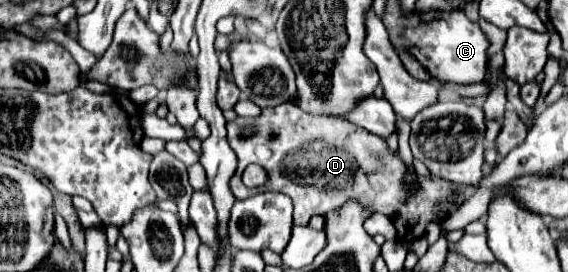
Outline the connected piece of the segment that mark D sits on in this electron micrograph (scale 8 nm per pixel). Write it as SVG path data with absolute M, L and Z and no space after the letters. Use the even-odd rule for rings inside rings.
M291 102L279 104L275 108L261 108L261 114L257 118L237 116L235 120L227 122L227 138L239 158L237 170L235 170L231 184L229 184L233 196L237 200L243 200L243 198L253 196L257 192L253 188L247 188L241 182L241 174L249 164L259 162L269 176L269 180L259 190L277 190L277 192L287 194L293 200L293 208L295 208L293 224L299 224L299 226L305 226L313 214L327 214L327 212L343 206L345 202L355 200L357 204L363 204L371 212L381 212L381 214L389 216L391 222L395 224L395 230L397 230L397 220L399 220L401 230L405 234L397 234L397 238L401 242L413 242L425 234L425 228L429 222L439 222L441 214L451 214L457 208L457 204L453 200L457 194L463 194L467 188L473 188L473 186L441 180L439 176L433 176L433 174L429 174L429 176L413 174L413 178L409 180L407 178L407 164L401 160L401 156L397 152L389 150L387 142L381 136L375 136L375 134L367 132L365 128L359 128L339 116L337 118L335 116L311 116L309 112L303 112L301 108L297 108ZM247 124L253 124L257 128L257 134L249 140L241 140L239 132ZM261 146L265 146L269 150L269 158L257 156L257 148L261 148ZM437 206L441 206L443 210L439 212Z

